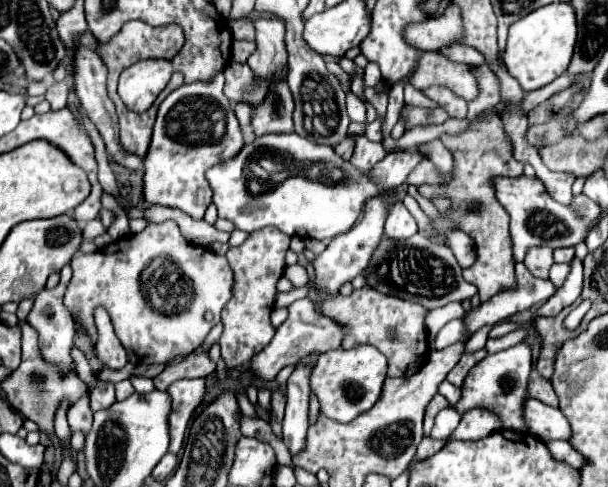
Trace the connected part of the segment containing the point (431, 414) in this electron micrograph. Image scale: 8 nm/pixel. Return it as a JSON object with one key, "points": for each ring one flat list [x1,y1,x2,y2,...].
{"points":[[437,393,437,395,431,399,431,403,427,405,427,411,425,411,425,431,427,431,427,433,429,433,431,427,433,427,433,419,435,419,435,415,437,415,441,409,445,409,445,407,449,407,447,399,445,399,443,395]]}

